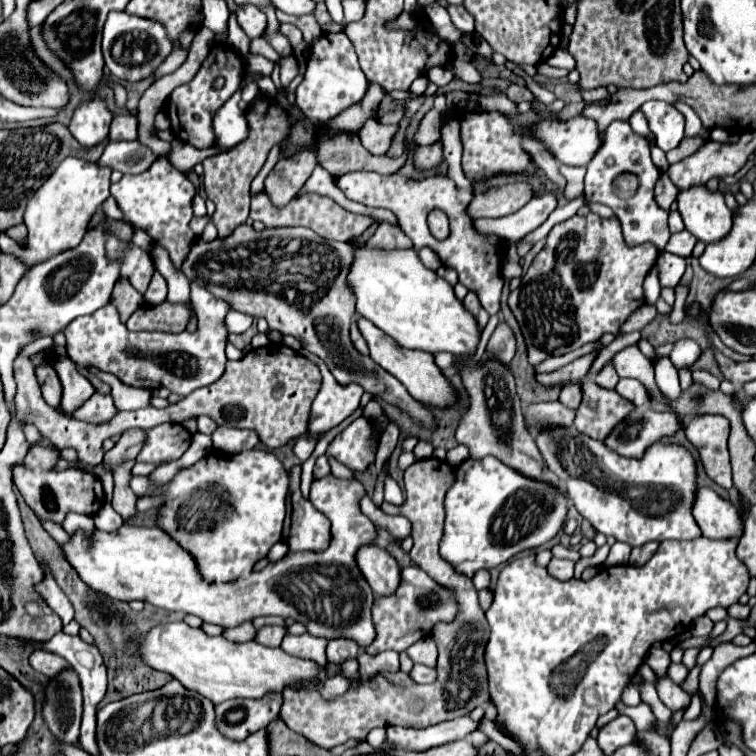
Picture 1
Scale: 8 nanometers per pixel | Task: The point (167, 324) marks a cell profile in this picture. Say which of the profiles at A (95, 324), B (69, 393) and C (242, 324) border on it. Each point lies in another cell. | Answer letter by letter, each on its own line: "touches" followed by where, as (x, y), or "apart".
A: touches (153, 331)
B: apart
C: apart

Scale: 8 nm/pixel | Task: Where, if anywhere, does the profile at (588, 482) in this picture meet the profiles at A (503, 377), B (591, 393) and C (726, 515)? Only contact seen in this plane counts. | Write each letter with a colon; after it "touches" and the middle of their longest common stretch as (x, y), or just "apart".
A: touches (544, 460)
B: touches (587, 434)
C: touches (693, 515)

